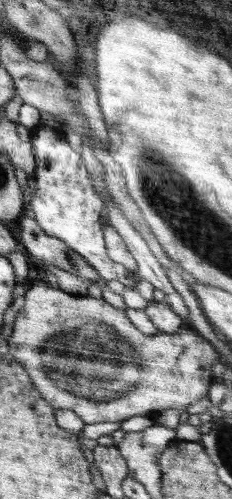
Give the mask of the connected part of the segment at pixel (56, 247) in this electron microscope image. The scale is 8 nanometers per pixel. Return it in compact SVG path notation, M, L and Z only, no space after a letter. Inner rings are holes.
M28 211L21 216L19 224L19 245L23 251L35 257L35 260L71 272L73 276L78 276L89 284L100 282L98 272L81 255L75 253L62 240L45 234Z

